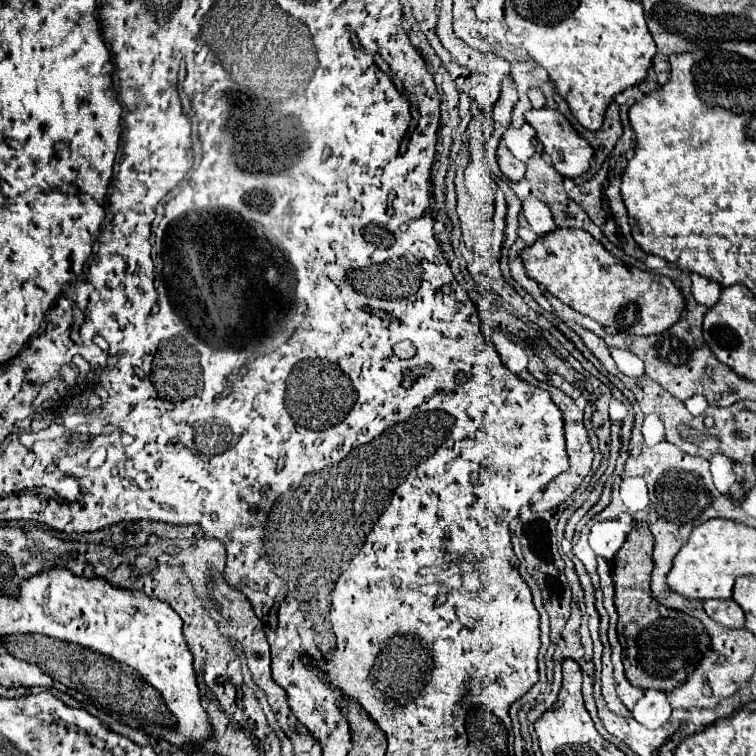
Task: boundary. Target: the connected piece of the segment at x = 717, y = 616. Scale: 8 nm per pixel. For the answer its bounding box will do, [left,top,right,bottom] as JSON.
[703,599,745,627]

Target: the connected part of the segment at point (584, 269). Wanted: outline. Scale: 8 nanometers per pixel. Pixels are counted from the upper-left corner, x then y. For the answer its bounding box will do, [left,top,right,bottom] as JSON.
[521,229,685,335]

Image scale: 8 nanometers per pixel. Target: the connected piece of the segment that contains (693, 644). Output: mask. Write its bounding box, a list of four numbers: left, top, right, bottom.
[613,525,709,691]

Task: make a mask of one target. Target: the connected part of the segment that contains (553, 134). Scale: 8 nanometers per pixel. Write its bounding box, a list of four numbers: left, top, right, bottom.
[525,109,593,177]

